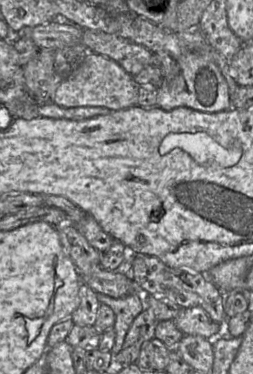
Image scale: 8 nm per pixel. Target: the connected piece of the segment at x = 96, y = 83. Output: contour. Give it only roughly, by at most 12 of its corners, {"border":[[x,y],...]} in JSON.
{"border":[[87,53],[52,103],[119,111],[138,86],[118,63]]}

